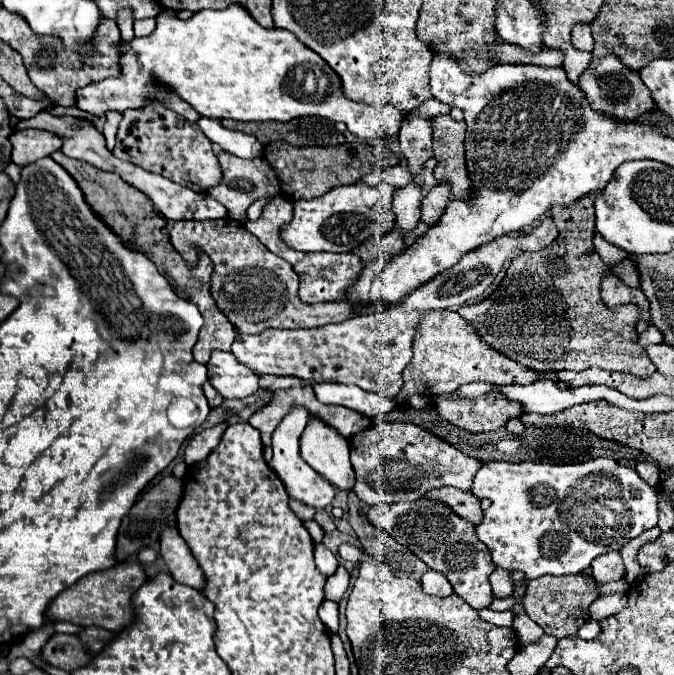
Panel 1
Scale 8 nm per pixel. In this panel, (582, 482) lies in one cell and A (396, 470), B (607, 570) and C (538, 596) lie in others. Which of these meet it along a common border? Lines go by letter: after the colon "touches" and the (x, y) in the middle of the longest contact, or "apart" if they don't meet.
A: touches (475, 475)
B: touches (602, 554)
C: touches (556, 575)

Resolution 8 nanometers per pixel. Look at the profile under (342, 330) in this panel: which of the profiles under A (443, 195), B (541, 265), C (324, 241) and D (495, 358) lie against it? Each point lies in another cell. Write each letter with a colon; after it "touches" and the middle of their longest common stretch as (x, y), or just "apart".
A: apart
B: touches (549, 243)
C: apart
D: touches (412, 342)

